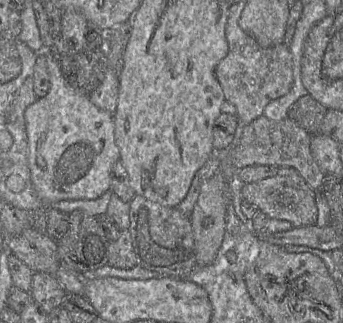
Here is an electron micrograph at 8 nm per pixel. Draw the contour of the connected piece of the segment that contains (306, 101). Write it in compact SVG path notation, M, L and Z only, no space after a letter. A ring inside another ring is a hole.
M307 94L290 106L287 118L313 135L320 131L327 110L311 95Z

